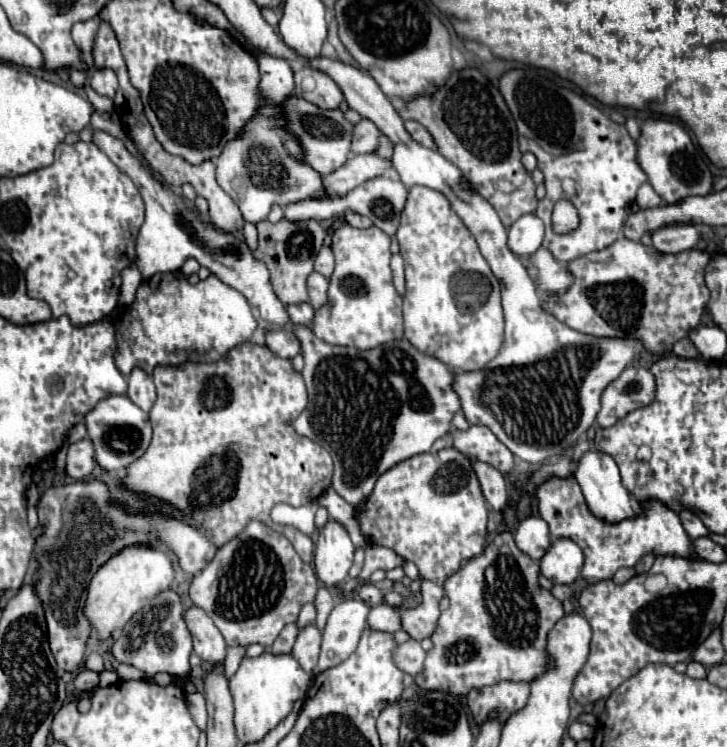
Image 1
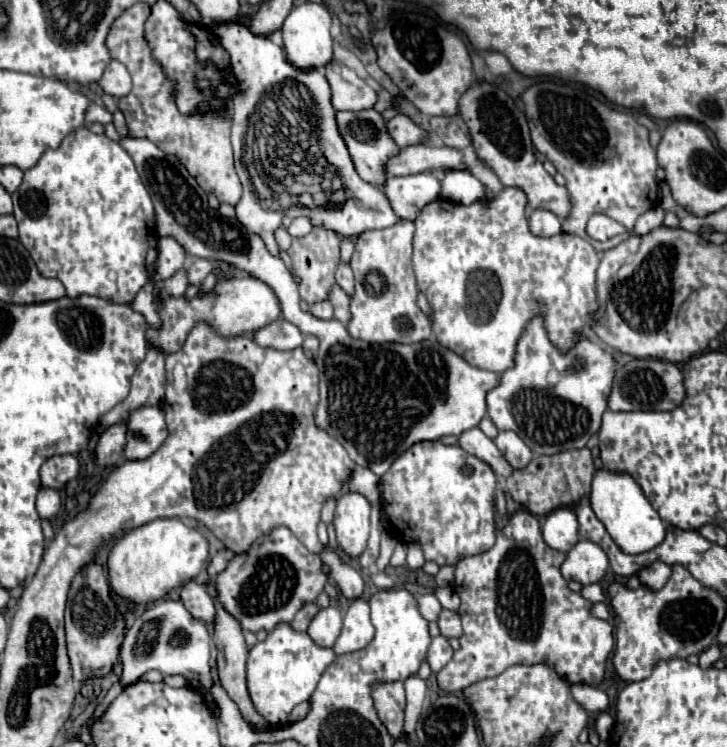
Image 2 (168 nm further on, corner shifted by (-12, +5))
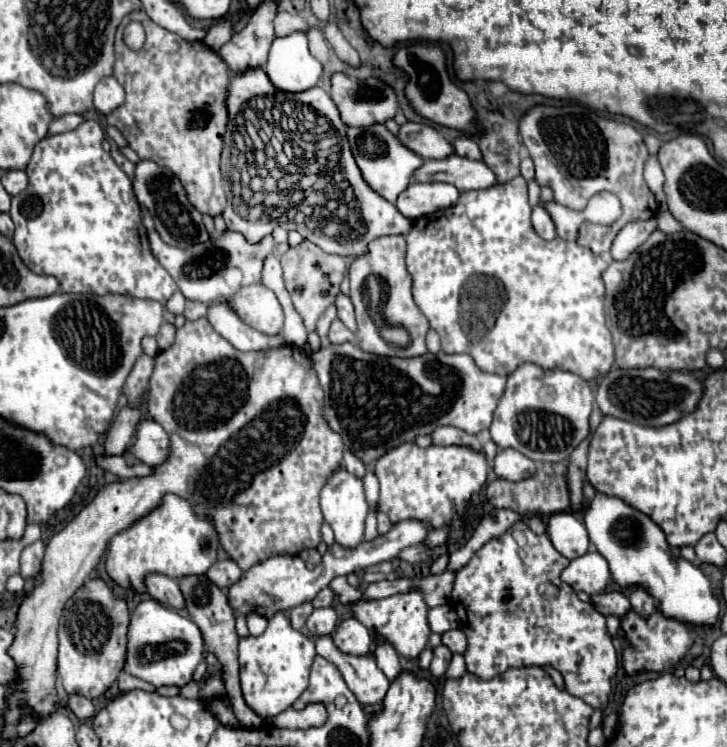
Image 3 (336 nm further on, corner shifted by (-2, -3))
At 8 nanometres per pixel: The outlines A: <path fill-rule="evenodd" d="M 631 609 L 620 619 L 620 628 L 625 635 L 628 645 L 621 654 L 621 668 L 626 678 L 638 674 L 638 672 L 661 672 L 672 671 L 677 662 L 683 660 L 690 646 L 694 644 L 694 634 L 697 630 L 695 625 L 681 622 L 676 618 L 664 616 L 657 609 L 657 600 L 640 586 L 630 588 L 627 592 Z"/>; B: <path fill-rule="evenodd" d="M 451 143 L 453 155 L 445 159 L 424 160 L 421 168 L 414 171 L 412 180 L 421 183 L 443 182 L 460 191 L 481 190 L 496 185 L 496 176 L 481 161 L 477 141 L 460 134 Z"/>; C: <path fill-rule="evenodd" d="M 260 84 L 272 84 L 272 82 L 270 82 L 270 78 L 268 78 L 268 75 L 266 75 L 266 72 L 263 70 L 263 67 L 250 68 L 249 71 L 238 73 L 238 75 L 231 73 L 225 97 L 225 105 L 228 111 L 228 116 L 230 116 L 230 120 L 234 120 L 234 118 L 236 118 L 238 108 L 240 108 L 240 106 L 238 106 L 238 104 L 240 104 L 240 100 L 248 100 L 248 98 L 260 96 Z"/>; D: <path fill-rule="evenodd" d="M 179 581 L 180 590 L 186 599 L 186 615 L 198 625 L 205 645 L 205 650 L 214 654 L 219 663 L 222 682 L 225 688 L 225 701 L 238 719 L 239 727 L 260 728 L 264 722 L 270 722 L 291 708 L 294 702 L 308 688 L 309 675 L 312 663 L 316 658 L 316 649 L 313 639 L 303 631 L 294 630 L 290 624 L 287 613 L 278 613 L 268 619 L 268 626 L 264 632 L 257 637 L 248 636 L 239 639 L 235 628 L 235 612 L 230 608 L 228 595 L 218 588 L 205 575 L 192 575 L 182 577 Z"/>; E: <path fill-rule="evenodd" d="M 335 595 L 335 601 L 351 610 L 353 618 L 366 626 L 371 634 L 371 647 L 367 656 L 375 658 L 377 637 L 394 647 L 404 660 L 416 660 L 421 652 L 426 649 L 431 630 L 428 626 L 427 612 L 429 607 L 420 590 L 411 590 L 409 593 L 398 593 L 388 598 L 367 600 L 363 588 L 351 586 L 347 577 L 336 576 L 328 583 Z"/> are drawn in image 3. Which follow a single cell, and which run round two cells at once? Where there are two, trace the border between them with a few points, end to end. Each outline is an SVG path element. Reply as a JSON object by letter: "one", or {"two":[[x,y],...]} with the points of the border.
{"A":{"two":[[631,609],[634,609],[642,616],[646,616],[656,609]]},"B":{"two":[[453,154],[467,157],[480,161]]},"C":"one","D":{"two":[[239,639],[237,646],[238,681],[242,697],[264,721]]},"E":"one"}

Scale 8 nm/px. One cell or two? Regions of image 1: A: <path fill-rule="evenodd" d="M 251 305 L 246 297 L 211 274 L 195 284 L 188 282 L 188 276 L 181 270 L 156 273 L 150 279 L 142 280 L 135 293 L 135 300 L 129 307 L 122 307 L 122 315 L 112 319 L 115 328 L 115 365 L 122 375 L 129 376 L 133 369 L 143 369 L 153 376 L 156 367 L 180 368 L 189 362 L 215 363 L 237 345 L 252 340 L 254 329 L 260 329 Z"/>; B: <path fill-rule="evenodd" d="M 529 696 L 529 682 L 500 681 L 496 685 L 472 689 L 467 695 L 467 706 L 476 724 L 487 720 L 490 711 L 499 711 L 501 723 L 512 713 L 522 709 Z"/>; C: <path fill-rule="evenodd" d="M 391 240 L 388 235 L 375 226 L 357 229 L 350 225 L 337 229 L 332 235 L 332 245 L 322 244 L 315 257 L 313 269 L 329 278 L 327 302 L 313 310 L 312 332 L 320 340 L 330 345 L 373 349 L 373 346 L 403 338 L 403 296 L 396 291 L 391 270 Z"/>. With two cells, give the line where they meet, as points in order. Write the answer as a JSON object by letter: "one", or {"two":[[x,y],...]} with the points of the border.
{"A":"one","B":"one","C":{"two":[[330,246],[334,258],[334,267],[329,277]]}}

